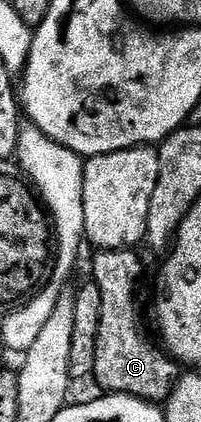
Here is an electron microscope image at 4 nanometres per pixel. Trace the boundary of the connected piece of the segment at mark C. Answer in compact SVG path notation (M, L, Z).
M106 249L98 252L93 261L92 284L101 292L101 310L91 372L106 394L165 403L179 380L179 365L156 344L153 346L141 330L141 305L137 302L137 292L141 289L145 269L135 254L133 249Z

